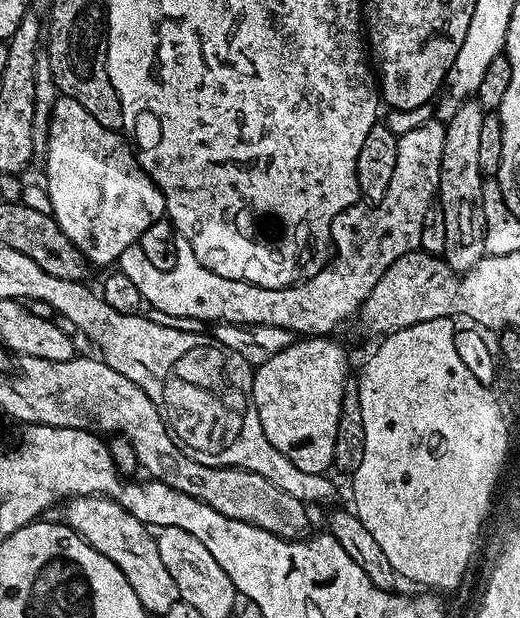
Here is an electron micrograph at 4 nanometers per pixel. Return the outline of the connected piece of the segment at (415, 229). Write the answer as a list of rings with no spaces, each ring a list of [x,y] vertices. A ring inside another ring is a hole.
[[[431,118],[424,121],[420,127],[413,128],[411,132],[403,132],[398,136],[398,149],[396,150],[396,170],[392,173],[392,183],[388,186],[388,194],[384,194],[382,200],[377,201],[373,206],[366,206],[370,208],[353,208],[354,206],[347,206],[343,213],[336,214],[336,218],[330,223],[330,231],[334,233],[335,246],[332,252],[332,259],[326,265],[324,270],[319,270],[317,274],[311,276],[301,282],[295,282],[288,288],[261,288],[255,284],[250,284],[246,287],[246,302],[236,302],[232,300],[232,296],[222,296],[224,292],[220,292],[220,296],[214,298],[214,294],[218,292],[212,292],[212,284],[210,288],[206,288],[202,284],[202,288],[194,288],[194,286],[186,286],[182,284],[184,278],[180,280],[180,276],[176,276],[174,280],[166,280],[166,276],[160,270],[156,270],[156,266],[152,266],[152,262],[148,262],[148,258],[144,258],[144,250],[140,250],[138,247],[129,248],[124,250],[124,254],[120,254],[120,258],[116,261],[117,271],[123,272],[129,280],[136,286],[136,290],[140,290],[143,301],[151,309],[156,311],[163,311],[166,314],[183,316],[184,318],[198,318],[207,322],[217,322],[220,324],[263,324],[264,326],[280,326],[284,330],[288,330],[292,334],[330,334],[333,333],[333,328],[337,324],[342,324],[350,315],[357,313],[361,309],[362,303],[368,298],[368,294],[372,294],[372,286],[376,286],[376,282],[380,282],[380,278],[384,274],[384,270],[388,270],[388,266],[392,266],[392,262],[396,262],[396,258],[400,258],[404,254],[415,251],[419,247],[421,242],[421,231],[424,230],[425,224],[428,219],[428,213],[431,211],[432,206],[436,200],[436,193],[438,191],[438,179],[440,178],[441,155],[444,151],[444,138],[445,138],[446,125],[443,121],[437,118]]]

